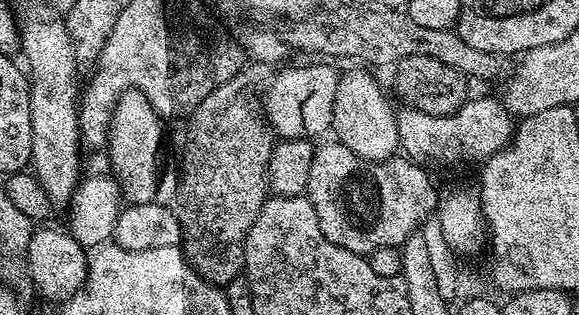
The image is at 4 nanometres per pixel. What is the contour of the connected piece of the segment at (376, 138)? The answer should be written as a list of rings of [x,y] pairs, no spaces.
[[[343,73],[338,80],[332,130],[333,133],[338,133],[335,134],[337,141],[352,148],[352,152],[361,158],[385,160],[395,157],[399,149],[398,114],[386,103],[387,91],[383,90],[370,74]]]

